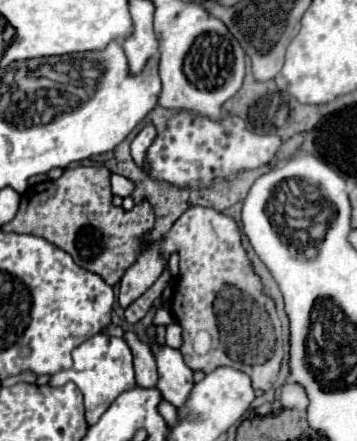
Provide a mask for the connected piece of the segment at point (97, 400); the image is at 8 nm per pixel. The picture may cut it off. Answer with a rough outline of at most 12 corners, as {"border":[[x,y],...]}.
{"border":[[99,333],[73,349],[73,367],[51,377],[73,381],[95,425],[135,387],[131,349]]}

